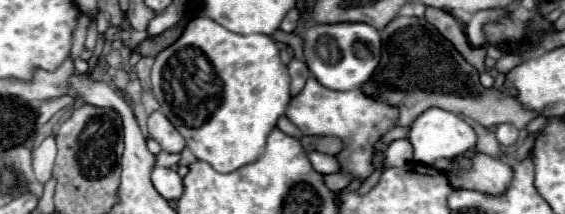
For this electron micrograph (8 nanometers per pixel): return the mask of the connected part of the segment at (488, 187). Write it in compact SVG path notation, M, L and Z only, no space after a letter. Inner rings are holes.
M472 150L466 154L472 158L472 166L464 168L458 164L458 158L450 160L450 166L446 166L446 174L450 176L450 184L454 188L470 188L484 194L504 194L510 180L512 180L512 168L506 166L500 158L492 158L488 154L482 154L478 150Z

